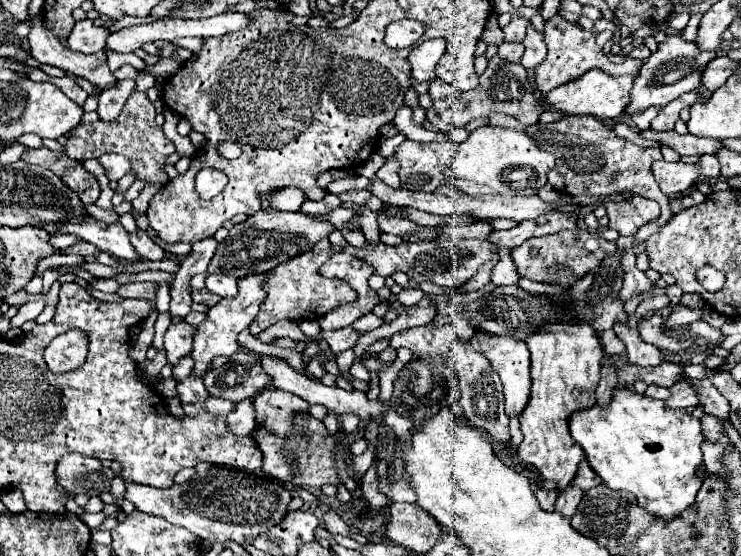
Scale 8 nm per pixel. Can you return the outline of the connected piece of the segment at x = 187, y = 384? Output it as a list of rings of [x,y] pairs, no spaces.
[[[188,376],[182,382],[178,382],[178,394],[182,404],[194,404],[194,402],[206,402],[210,392],[206,390],[204,382],[196,376]]]

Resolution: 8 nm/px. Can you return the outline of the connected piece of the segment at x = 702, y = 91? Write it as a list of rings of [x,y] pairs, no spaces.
[[[698,88],[698,90],[692,90],[692,92],[688,92],[688,94],[682,94],[680,98],[676,98],[674,102],[670,102],[670,104],[666,104],[662,110],[660,110],[660,114],[652,120],[652,130],[656,130],[656,132],[668,132],[668,130],[672,130],[674,128],[674,122],[678,120],[678,116],[680,116],[680,110],[682,108],[686,108],[686,106],[692,106],[696,100],[708,100],[712,96],[712,92],[708,92],[706,88]]]

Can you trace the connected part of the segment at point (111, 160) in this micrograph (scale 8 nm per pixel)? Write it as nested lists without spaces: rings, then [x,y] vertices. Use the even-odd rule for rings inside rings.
[[[104,154],[98,160],[104,166],[108,180],[112,180],[112,182],[118,182],[122,176],[126,176],[130,172],[128,158],[124,158],[120,154]]]

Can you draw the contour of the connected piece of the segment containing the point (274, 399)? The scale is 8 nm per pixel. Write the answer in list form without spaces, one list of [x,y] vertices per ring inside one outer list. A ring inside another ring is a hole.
[[[264,388],[254,396],[254,410],[256,426],[264,426],[282,438],[294,436],[308,442],[308,430],[296,430],[296,418],[308,414],[308,402],[300,396],[278,388]]]

